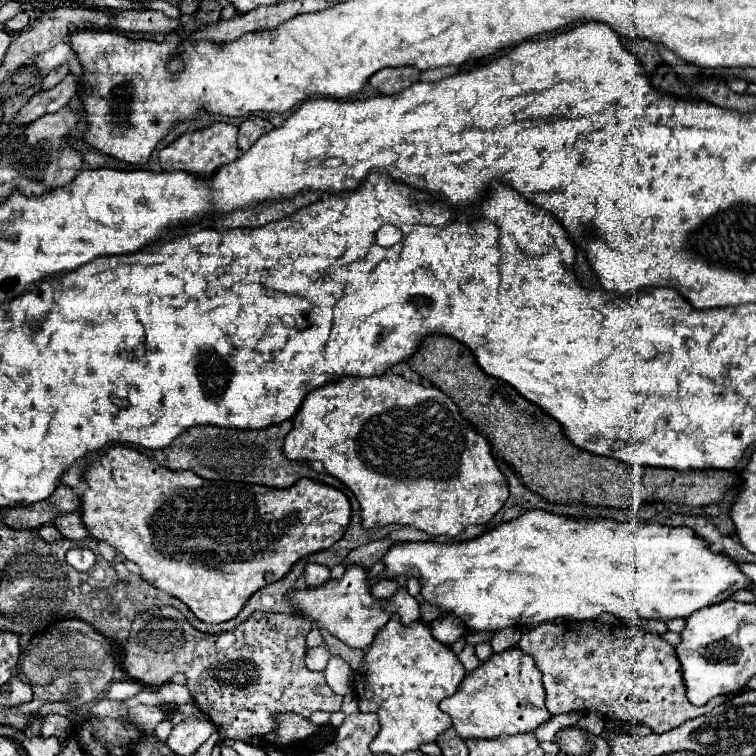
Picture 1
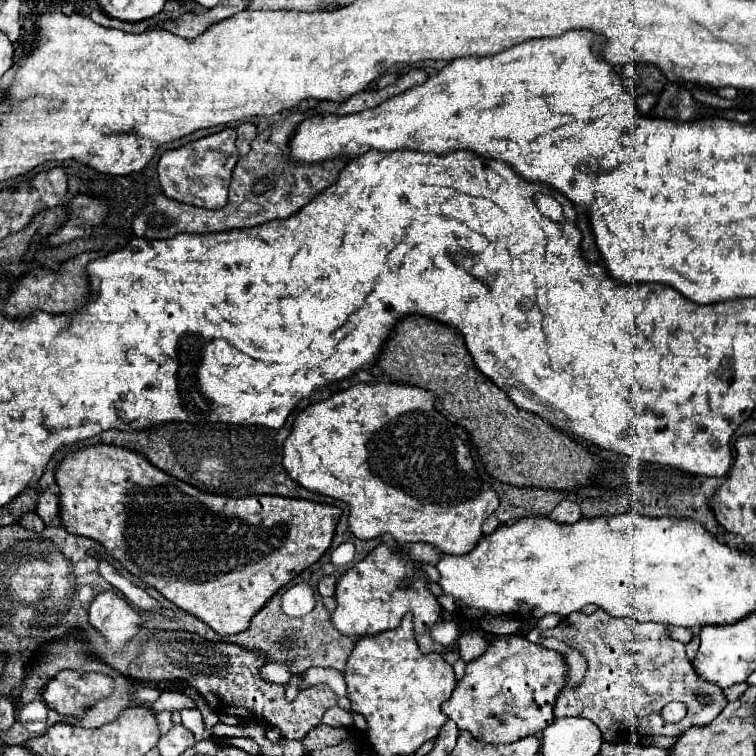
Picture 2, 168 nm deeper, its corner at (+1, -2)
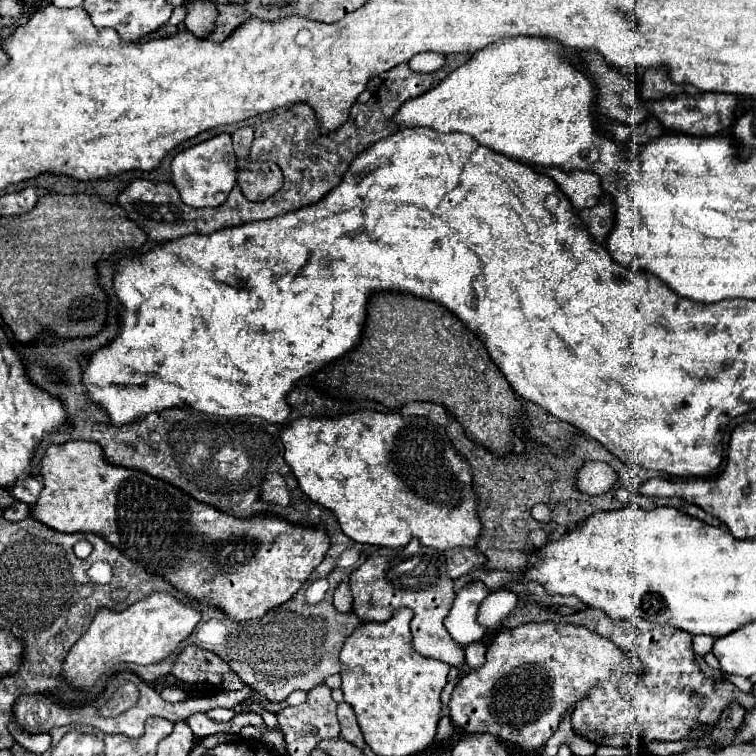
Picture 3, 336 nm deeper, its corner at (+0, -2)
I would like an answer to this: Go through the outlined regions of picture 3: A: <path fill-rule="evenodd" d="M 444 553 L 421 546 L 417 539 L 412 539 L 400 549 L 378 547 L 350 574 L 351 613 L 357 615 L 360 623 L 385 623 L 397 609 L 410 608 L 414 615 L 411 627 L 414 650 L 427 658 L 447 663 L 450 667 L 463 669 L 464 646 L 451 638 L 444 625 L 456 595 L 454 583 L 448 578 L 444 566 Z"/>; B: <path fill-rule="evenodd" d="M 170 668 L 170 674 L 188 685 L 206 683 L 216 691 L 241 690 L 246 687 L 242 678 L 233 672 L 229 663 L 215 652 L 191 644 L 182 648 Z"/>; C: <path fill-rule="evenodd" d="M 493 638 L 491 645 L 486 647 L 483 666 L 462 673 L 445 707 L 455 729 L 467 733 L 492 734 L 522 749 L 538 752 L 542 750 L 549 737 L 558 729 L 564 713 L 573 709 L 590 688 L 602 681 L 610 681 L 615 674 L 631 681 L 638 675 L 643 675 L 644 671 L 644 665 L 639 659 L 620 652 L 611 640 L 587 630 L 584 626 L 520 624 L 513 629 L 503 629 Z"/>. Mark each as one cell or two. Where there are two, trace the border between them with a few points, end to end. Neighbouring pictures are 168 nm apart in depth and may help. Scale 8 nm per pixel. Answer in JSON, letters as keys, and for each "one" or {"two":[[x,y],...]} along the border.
{"A":"one","B":"one","C":"one"}

